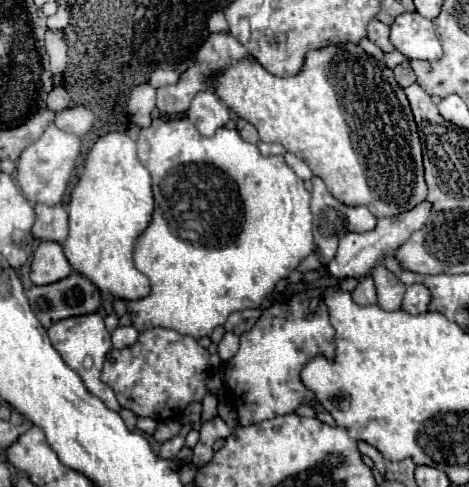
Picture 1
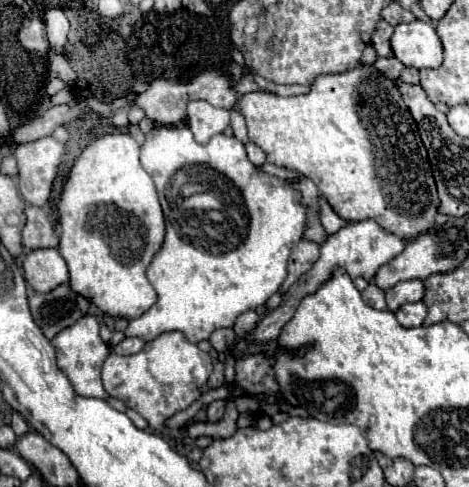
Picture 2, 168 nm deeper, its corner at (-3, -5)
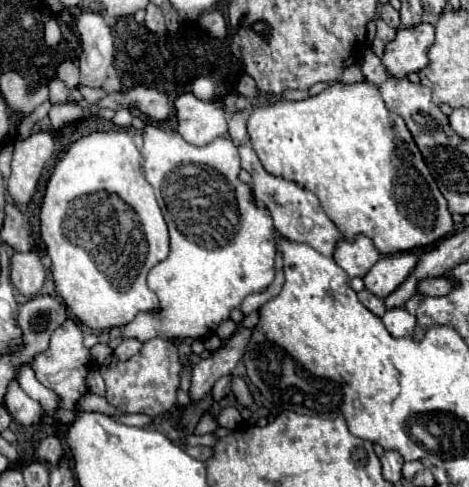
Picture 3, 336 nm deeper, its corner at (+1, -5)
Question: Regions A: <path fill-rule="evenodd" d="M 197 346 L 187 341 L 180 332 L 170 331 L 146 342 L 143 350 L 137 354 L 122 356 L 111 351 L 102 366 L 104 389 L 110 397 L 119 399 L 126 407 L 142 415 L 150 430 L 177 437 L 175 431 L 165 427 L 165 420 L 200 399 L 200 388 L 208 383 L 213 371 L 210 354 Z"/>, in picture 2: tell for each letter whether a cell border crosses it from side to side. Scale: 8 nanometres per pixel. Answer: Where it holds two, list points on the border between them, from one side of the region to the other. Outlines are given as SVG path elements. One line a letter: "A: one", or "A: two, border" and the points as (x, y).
A: one

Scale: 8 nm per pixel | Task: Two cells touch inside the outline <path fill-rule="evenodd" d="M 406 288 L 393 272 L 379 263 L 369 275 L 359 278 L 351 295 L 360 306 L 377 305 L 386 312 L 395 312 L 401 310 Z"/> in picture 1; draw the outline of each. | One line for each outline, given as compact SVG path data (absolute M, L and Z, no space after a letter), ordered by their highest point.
M382 263L376 265L369 275L373 278L377 292L377 306L386 312L401 310L406 286L393 272L384 267Z
M371 275L359 278L358 285L351 292L353 302L360 306L377 305L377 292Z

